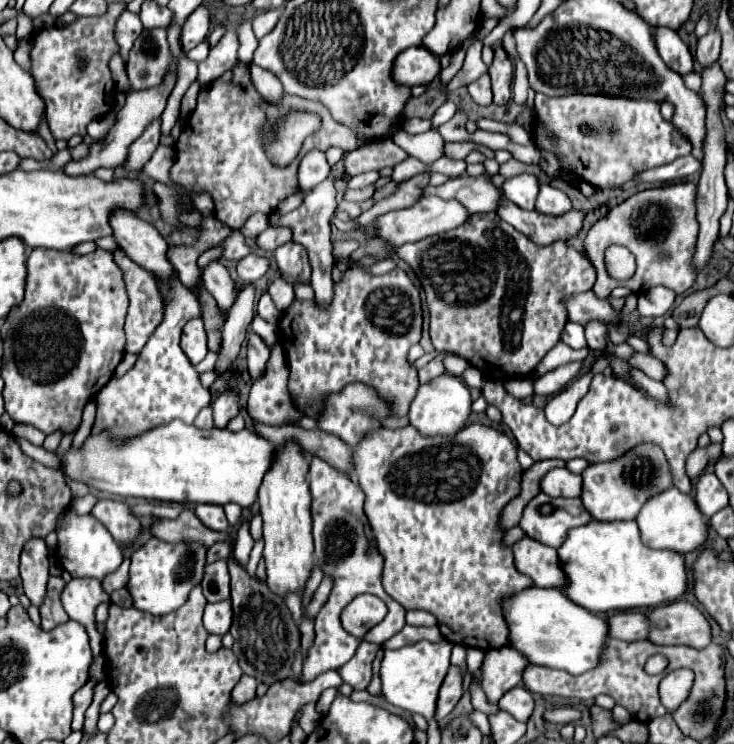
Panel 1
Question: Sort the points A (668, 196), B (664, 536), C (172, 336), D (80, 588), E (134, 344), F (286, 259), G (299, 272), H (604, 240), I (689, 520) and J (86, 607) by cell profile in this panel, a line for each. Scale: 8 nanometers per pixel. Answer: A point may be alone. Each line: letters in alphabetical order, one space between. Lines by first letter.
A H
B I
C
D J
E
F G

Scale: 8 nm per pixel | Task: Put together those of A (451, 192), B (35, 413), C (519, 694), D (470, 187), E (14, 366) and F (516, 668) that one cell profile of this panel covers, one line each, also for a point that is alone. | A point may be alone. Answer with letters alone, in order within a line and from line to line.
A D
B E
C
F

